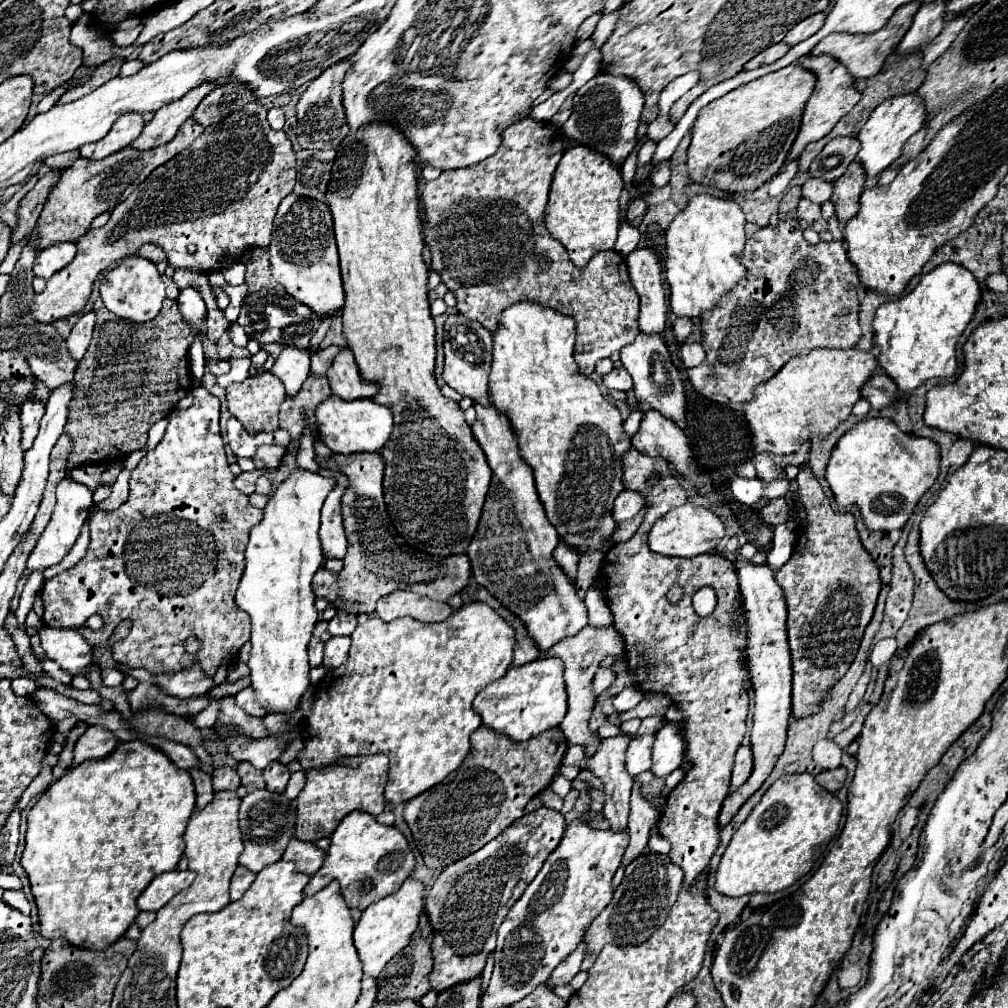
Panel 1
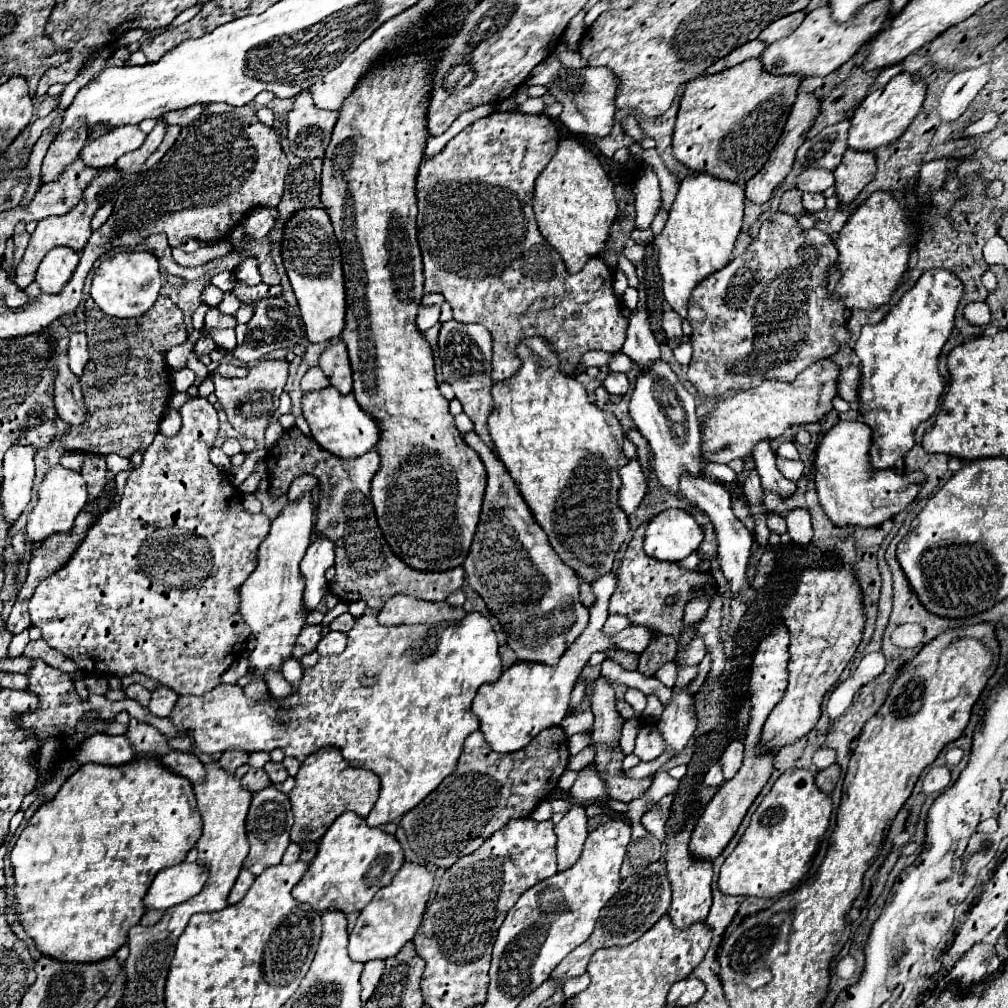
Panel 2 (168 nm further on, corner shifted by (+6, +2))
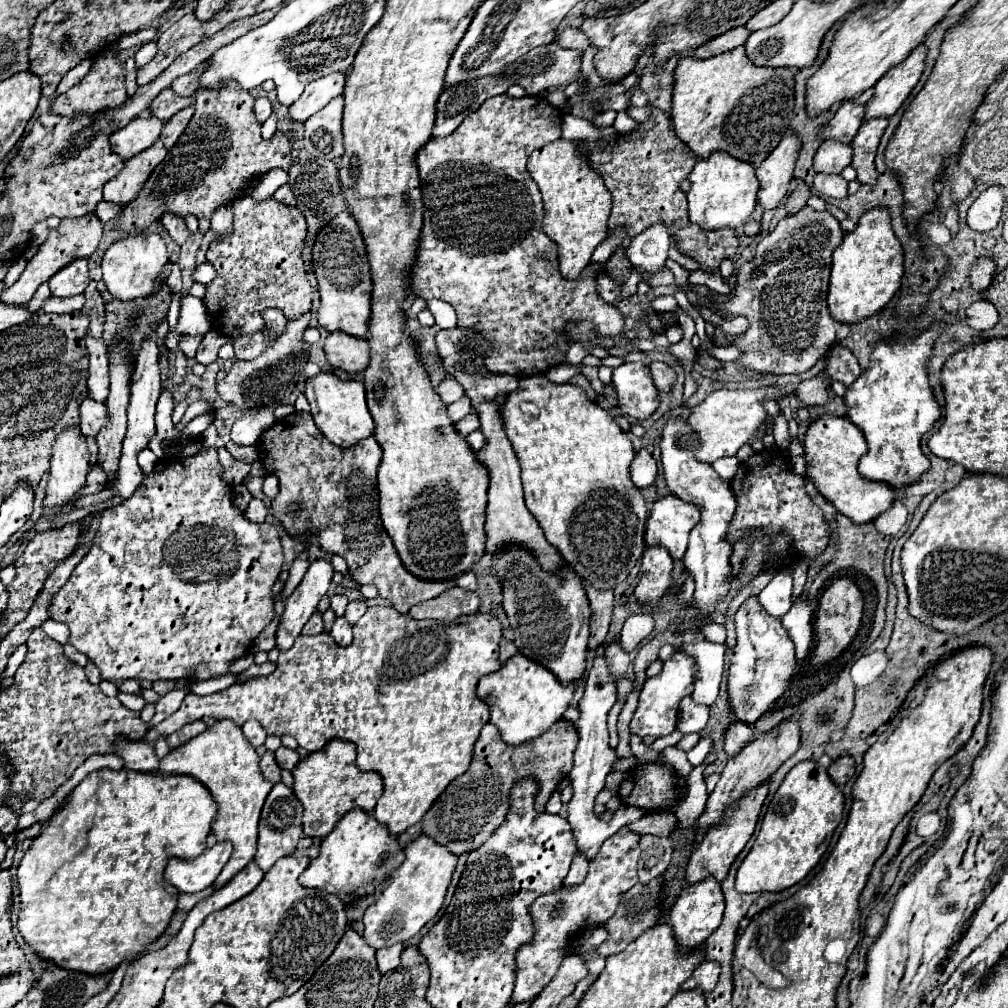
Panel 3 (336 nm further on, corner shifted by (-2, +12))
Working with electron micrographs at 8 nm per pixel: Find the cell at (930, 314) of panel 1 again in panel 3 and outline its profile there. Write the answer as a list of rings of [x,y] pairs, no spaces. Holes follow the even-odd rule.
[[[934,322],[934,326],[918,338],[900,336],[896,342],[880,340],[872,352],[870,368],[862,372],[844,394],[848,418],[862,430],[868,442],[868,452],[860,458],[858,472],[866,480],[886,482],[896,498],[900,498],[902,488],[916,484],[930,468],[920,442],[940,418],[940,406],[932,388],[928,388],[926,366],[928,356],[932,354],[932,344],[942,330],[944,324]]]

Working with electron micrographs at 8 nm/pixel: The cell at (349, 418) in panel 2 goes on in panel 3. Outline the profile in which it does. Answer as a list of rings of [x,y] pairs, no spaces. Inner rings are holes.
[[[318,372],[314,378],[306,380],[306,398],[310,402],[312,418],[318,430],[336,446],[350,448],[360,440],[374,434],[374,420],[366,406],[364,382],[360,380],[340,380],[330,372]]]

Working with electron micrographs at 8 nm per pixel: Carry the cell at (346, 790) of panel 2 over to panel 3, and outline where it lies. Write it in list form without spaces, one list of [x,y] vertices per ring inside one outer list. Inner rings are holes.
[[[330,740],[322,750],[308,754],[304,760],[296,764],[292,770],[294,776],[294,794],[304,806],[302,828],[310,838],[324,838],[332,832],[336,822],[350,810],[362,808],[372,812],[378,798],[382,796],[382,778],[378,772],[362,772],[356,764],[346,764],[346,760],[354,760],[356,746],[344,740]]]

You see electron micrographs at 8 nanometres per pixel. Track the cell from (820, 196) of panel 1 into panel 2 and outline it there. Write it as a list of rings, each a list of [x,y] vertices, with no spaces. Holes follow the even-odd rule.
[[[808,168],[796,178],[796,188],[802,192],[824,192],[834,184],[834,174],[820,168]]]

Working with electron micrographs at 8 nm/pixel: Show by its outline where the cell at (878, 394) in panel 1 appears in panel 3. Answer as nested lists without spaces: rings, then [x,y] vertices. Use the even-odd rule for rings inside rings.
[[[832,344],[828,350],[828,364],[826,364],[826,374],[832,380],[840,380],[844,386],[850,386],[858,376],[860,376],[860,364],[856,356],[842,344]]]

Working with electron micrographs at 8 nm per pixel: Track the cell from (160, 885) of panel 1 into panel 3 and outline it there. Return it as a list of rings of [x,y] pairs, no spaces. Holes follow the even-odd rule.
[[[228,840],[218,842],[212,848],[204,850],[202,856],[196,860],[190,860],[190,862],[170,860],[164,872],[164,878],[172,886],[176,886],[180,892],[194,894],[214,884],[214,880],[218,878],[218,874],[222,872],[230,856],[232,856],[232,842]]]

